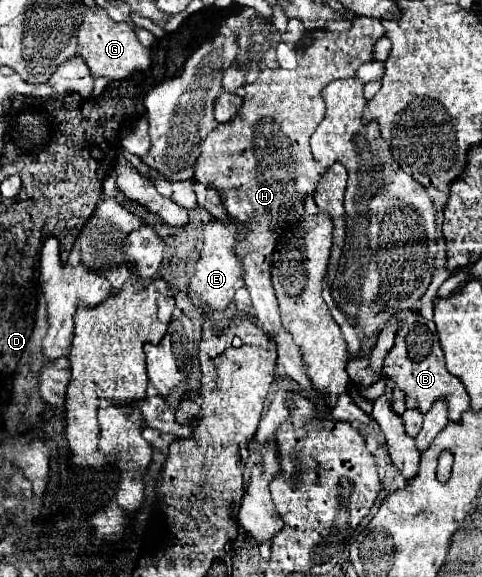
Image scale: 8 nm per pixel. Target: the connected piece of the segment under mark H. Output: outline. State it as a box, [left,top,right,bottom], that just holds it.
[192,16,384,410]

